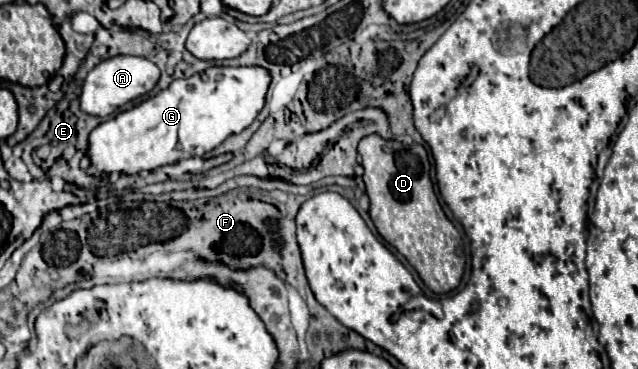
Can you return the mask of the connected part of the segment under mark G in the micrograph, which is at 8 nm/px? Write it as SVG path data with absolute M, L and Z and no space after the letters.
M208 67L202 73L196 73L188 79L174 79L168 89L158 95L142 101L140 105L118 113L114 119L100 123L88 139L88 155L92 165L102 173L138 173L144 169L156 169L162 165L176 163L188 157L202 157L208 151L216 149L226 137L242 133L258 113L264 109L266 93L270 87L272 75L264 67Z

